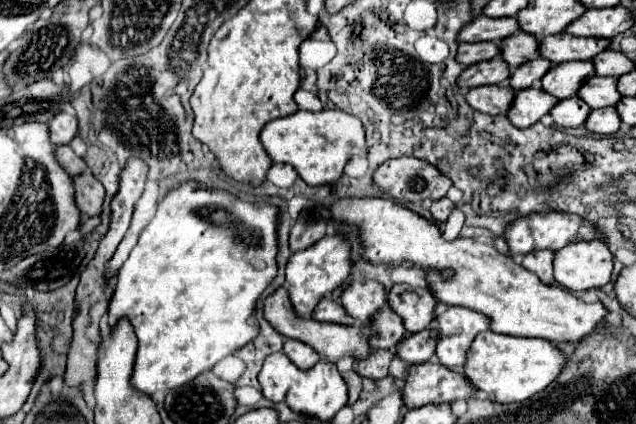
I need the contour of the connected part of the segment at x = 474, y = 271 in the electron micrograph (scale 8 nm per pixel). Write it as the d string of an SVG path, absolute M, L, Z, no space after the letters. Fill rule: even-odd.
M341 199L331 207L331 217L339 223L351 223L357 225L363 233L363 249L365 249L365 259L371 263L391 263L391 265L407 265L411 263L413 267L421 267L427 273L427 281L435 293L435 297L441 303L447 305L461 305L475 309L479 313L485 313L491 317L491 329L495 333L505 333L505 335L517 335L517 337L545 337L553 343L561 341L581 341L583 337L595 333L597 325L609 315L609 311L601 305L601 301L595 303L585 303L577 299L573 293L567 289L561 289L557 285L545 285L535 273L527 271L519 263L515 263L511 257L499 253L493 245L477 241L477 239L455 239L455 241L445 241L437 229L435 223L419 217L417 213L397 205L391 199ZM451 269L453 277L449 281L441 279L439 271Z

